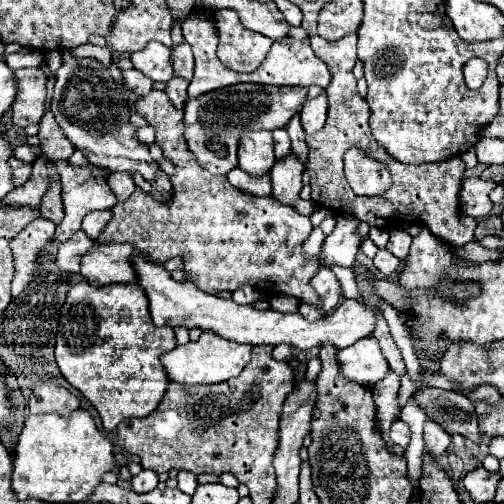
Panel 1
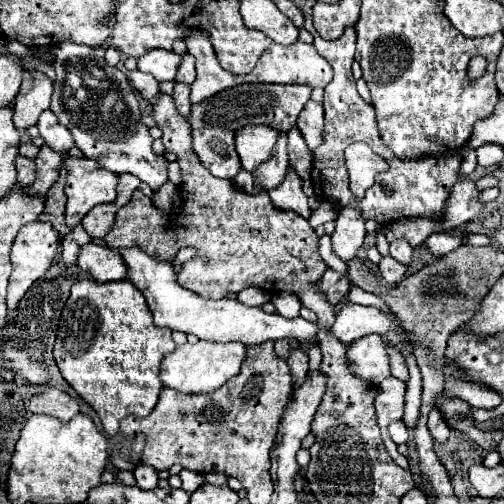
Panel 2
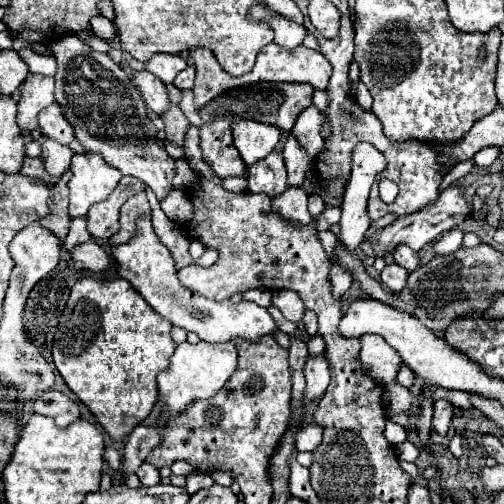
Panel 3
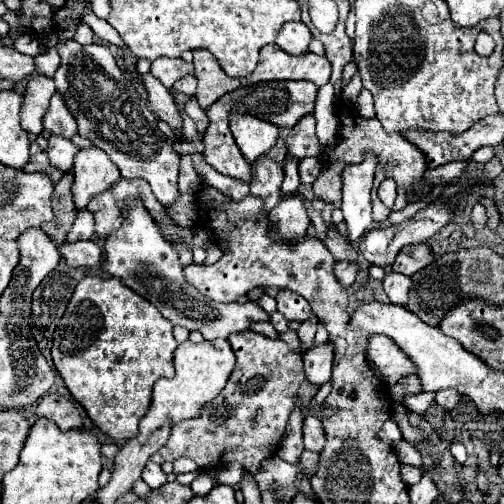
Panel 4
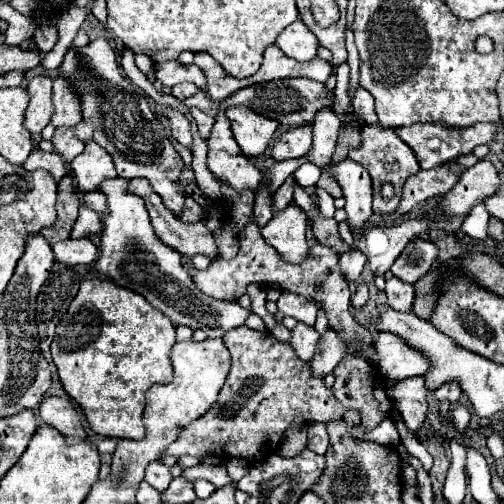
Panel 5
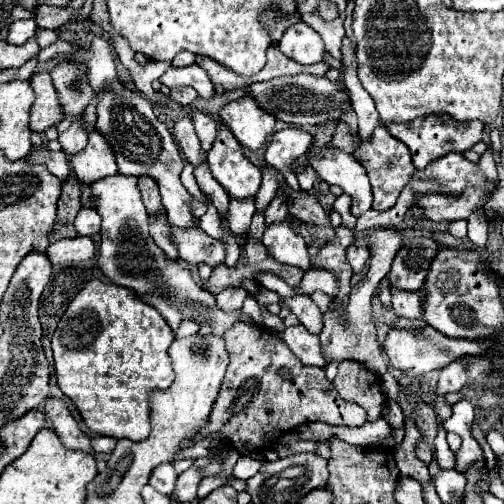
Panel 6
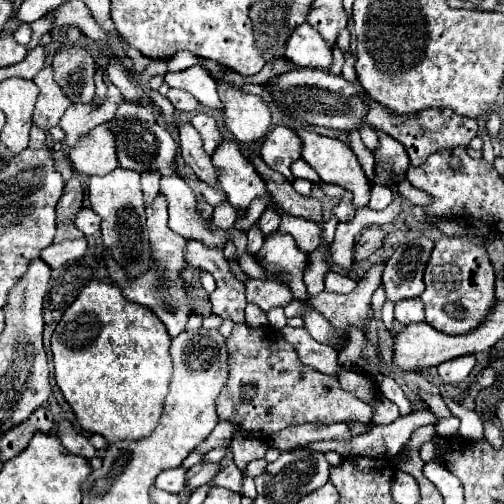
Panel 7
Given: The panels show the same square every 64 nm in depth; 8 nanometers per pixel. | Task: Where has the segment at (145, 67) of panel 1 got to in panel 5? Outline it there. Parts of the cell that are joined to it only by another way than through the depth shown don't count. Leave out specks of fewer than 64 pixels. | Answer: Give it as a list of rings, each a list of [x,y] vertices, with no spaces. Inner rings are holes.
[[[168,60],[168,62],[162,62],[162,64],[154,64],[154,74],[156,78],[166,86],[166,88],[172,88],[174,84],[178,82],[194,82],[198,88],[204,88],[206,80],[204,80],[204,74],[200,72],[198,66],[194,64],[180,64],[178,60]]]

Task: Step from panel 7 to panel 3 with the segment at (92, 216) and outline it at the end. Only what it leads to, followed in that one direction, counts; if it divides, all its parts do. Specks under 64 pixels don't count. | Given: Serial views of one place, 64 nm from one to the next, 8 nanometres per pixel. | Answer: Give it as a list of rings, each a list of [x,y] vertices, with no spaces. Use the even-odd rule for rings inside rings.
[[[86,216],[76,218],[76,220],[70,222],[70,232],[68,232],[66,240],[64,240],[64,250],[66,250],[66,252],[72,252],[80,242],[88,242],[90,238],[92,238],[92,236],[90,236],[90,232],[86,230]]]

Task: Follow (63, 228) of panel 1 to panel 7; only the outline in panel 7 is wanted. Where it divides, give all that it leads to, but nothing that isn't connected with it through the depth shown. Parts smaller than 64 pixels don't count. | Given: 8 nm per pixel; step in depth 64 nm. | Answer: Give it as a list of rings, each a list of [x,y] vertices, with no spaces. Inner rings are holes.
[[[106,124],[96,126],[74,150],[70,162],[80,176],[106,176],[118,168],[114,136]]]

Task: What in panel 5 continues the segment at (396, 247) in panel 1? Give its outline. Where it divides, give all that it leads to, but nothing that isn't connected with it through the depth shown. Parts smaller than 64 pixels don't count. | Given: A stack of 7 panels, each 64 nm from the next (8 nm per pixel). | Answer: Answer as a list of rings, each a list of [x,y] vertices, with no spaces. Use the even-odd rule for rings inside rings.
[[[416,238],[404,248],[404,252],[396,258],[390,270],[400,280],[414,284],[420,276],[424,276],[424,272],[428,272],[428,268],[432,268],[436,258],[438,248],[430,240]]]

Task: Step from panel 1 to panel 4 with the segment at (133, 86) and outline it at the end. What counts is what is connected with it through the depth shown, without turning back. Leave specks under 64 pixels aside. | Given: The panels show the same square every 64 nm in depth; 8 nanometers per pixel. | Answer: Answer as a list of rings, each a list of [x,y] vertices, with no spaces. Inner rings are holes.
[[[150,72],[144,74],[142,80],[144,80],[144,88],[148,92],[148,102],[150,102],[152,112],[156,112],[156,116],[160,120],[168,122],[170,128],[174,128],[182,134],[182,118],[180,118],[180,112],[172,100],[170,90],[158,78],[154,78]]]

